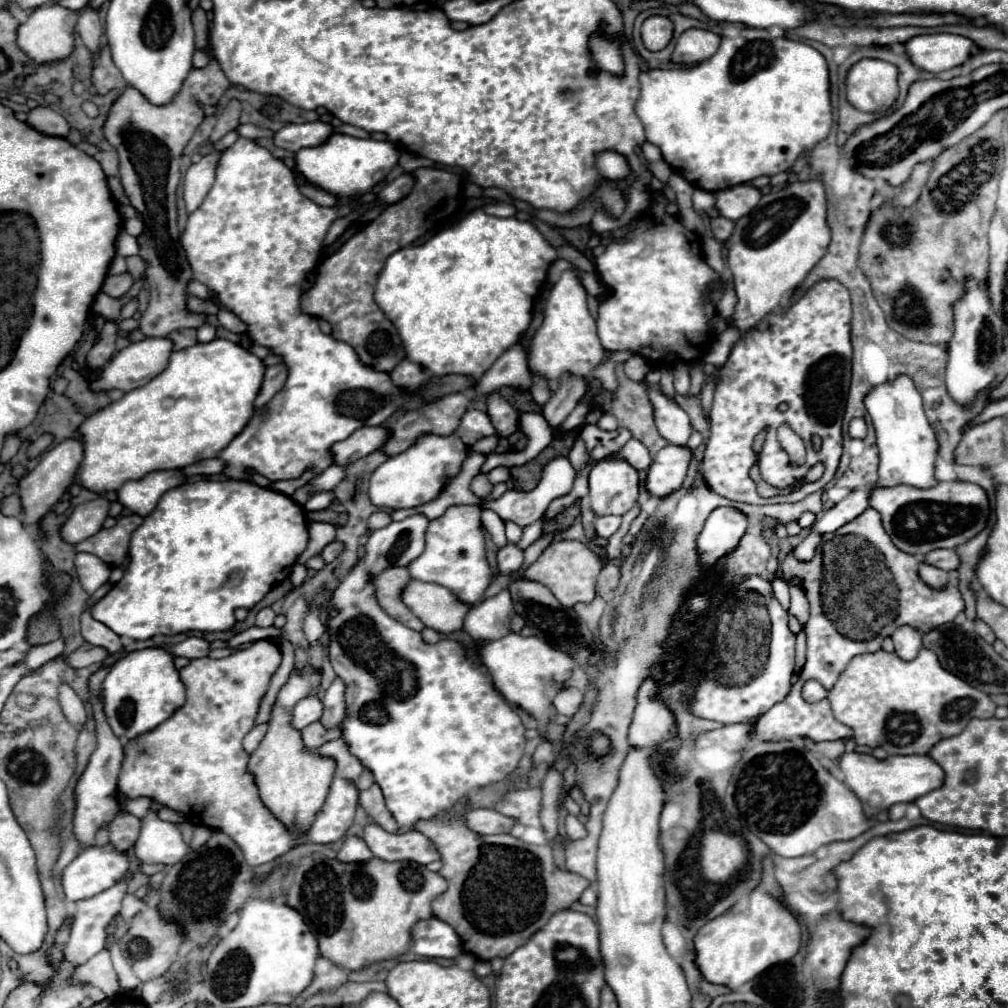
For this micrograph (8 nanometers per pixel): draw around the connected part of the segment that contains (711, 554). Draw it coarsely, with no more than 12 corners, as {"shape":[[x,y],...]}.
{"shape":[[733,507],[709,515],[697,541],[699,563],[735,549],[747,517]]}

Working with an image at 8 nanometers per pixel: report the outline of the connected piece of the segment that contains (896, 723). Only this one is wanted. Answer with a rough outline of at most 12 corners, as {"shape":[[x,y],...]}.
{"shape":[[925,647],[853,657],[827,699],[857,745],[929,753],[987,693]]}

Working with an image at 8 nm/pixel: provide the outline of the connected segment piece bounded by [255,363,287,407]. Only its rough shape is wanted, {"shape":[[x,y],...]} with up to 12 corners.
{"shape":[[277,363],[267,369],[255,407],[263,407],[283,389],[287,365]]}

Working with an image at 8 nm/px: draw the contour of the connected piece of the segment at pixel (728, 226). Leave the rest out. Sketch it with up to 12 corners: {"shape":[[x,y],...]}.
{"shape":[[715,217],[711,231],[717,241],[727,241],[733,221]]}

